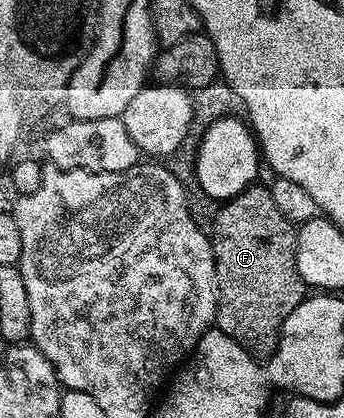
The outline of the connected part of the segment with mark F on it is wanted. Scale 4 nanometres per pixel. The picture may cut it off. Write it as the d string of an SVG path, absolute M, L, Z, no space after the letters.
M253 184L235 198L229 198L212 222L210 237L216 261L216 320L215 329L230 336L246 353L257 360L267 360L276 353L282 324L306 297L306 287L296 263L297 227L274 204L267 185Z

